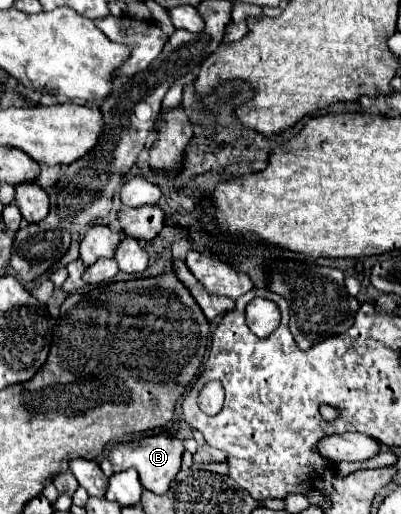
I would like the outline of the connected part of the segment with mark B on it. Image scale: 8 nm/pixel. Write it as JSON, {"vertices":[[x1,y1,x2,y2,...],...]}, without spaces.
{"vertices":[[159,433,159,435,151,435,139,443,125,443,125,445,117,445,113,447,113,451,109,453,109,461,113,463,115,471,125,471,129,467,137,469,141,485,157,495,165,493,171,485,171,481,175,479,175,475,179,473,181,467,181,455,183,455,185,447,183,441,179,441,177,437]]}

